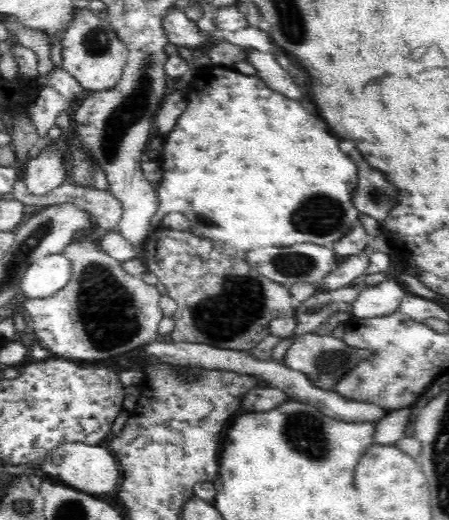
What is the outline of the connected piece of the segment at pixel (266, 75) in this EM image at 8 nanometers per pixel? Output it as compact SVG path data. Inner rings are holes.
M246 49L246 61L257 70L257 75L277 93L283 93L289 99L301 99L299 87L293 83L293 79L285 73L285 69L277 63L271 51L261 52L256 49Z

